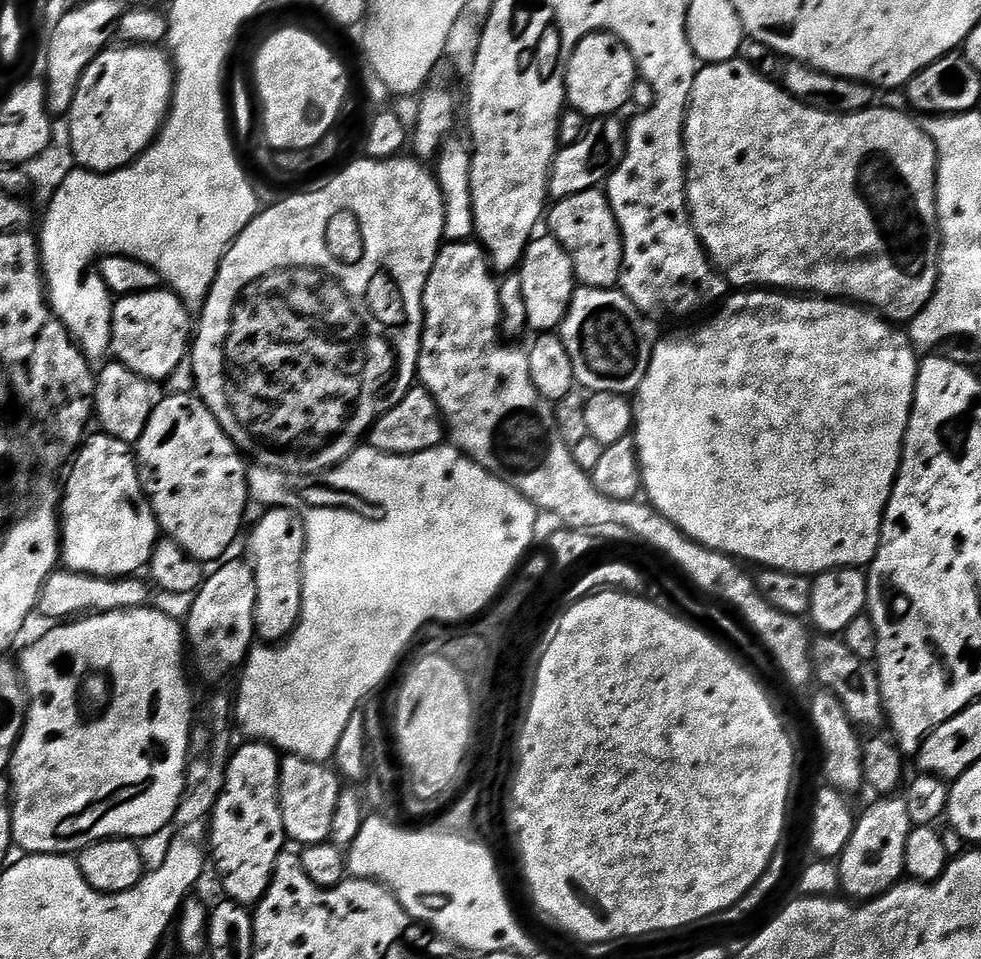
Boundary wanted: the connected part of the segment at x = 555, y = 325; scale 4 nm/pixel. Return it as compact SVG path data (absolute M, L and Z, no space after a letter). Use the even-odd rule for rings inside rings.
M550 234L537 235L529 240L523 258L520 259L518 275L522 282L522 295L526 297L526 318L528 328L536 334L556 332L568 313L572 295L578 281L570 254Z

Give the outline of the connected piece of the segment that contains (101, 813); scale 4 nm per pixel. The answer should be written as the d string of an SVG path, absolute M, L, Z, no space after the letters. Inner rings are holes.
M153 606L142 608L127 608L121 612L98 612L85 615L83 618L73 619L71 622L60 622L49 630L45 636L40 636L18 659L20 678L24 682L24 691L28 697L28 714L24 718L24 729L20 731L20 740L12 755L12 765L8 767L7 775L12 781L12 843L21 853L24 854L78 854L86 846L90 846L99 840L110 840L113 838L127 838L137 842L143 841L143 836L156 836L169 823L175 821L176 811L180 800L184 797L184 775L188 769L188 740L192 736L194 723L194 708L192 712L192 692L188 689L188 676L184 673L184 656L186 660L186 632L172 616L159 612Z

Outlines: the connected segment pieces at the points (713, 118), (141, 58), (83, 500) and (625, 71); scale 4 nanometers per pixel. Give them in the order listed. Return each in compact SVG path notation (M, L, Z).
M744 58L727 60L721 64L704 64L699 69L694 78L692 87L692 97L688 103L688 117L684 123L684 159L686 161L686 191L688 194L688 215L692 221L692 229L698 234L700 244L708 254L717 272L728 281L729 285L736 290L787 290L792 294L815 294L820 298L839 298L844 302L851 302L857 306L863 306L892 322L907 322L917 316L930 302L930 298L936 289L936 279L940 273L940 229L936 219L936 147L934 142L919 126L915 119L903 116L900 112L895 112L892 108L879 108L873 106L867 108L865 112L855 112L839 116L833 112L823 112L817 108L806 106L798 102L785 92L779 83L767 80L760 72L755 72Z
M141 44L116 47L101 52L86 74L82 74L78 94L74 94L72 108L66 117L72 156L81 169L89 172L117 172L127 164L133 164L160 135L172 106L172 91L176 88L174 65L163 47L147 48Z
M89 435L71 461L72 473L58 504L60 513L60 555L67 571L109 578L132 578L147 569L154 546L161 539L160 523L144 495L136 453L126 442L113 436Z
M592 32L581 39L570 54L565 71L567 103L586 118L614 116L632 99L632 87L638 78L636 63L627 46L610 32Z

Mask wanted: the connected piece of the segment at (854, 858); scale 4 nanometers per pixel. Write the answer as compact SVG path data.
M876 798L863 813L857 815L856 825L838 857L840 887L845 897L856 902L872 900L901 883L905 875L906 838L914 825L910 822L910 810L903 802L892 798Z

